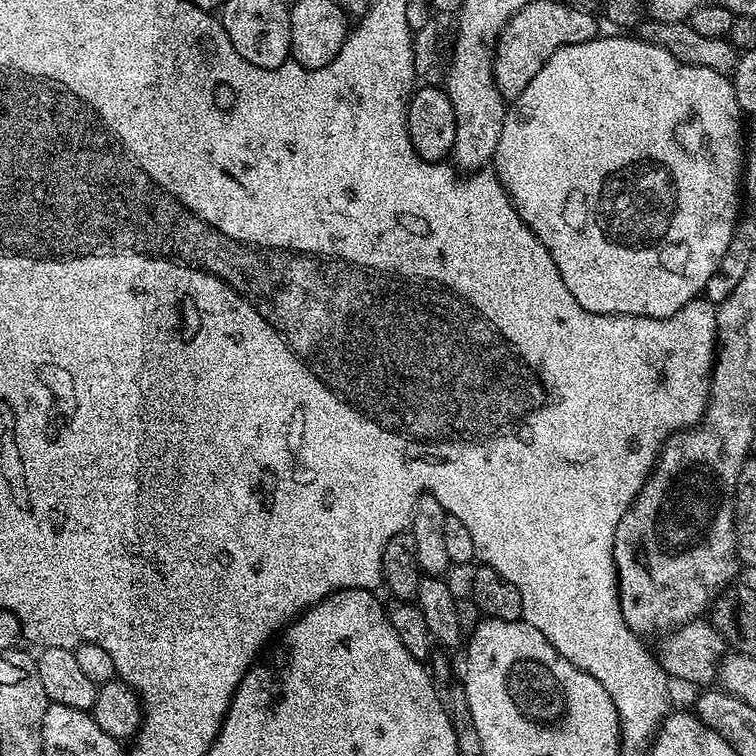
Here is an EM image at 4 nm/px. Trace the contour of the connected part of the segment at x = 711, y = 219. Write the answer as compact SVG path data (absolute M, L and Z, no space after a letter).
M628 34L616 35L620 36L601 35L581 44L564 44L550 54L542 70L530 78L526 90L507 105L502 138L498 138L494 157L494 171L522 222L526 222L538 242L546 246L550 258L554 258L554 266L558 266L566 290L574 294L574 302L578 302L582 310L599 316L649 316L661 320L678 314L682 306L703 293L706 282L710 282L718 270L722 254L726 254L726 246L730 246L736 232L742 212L742 169L746 164L742 151L742 113L729 77L709 68L678 62L674 54L645 40L631 40Z

